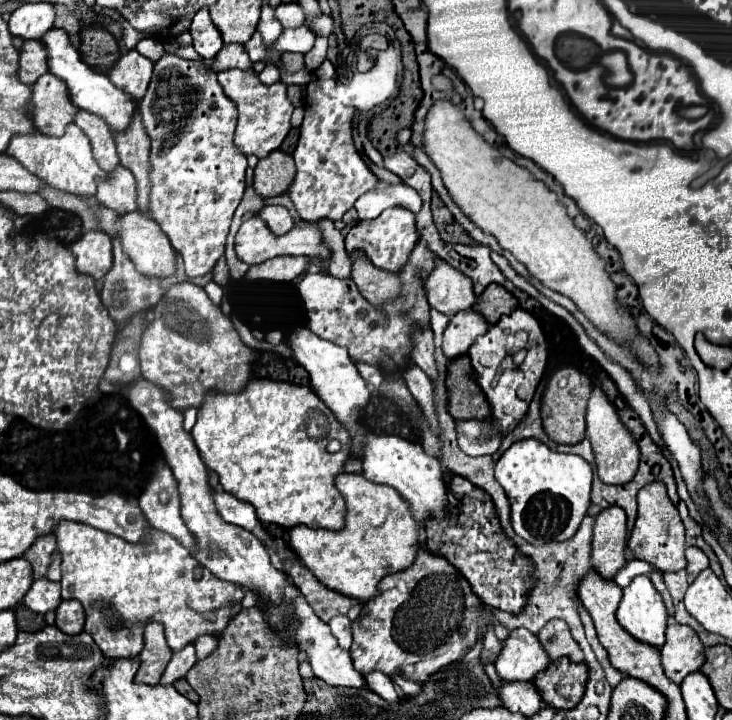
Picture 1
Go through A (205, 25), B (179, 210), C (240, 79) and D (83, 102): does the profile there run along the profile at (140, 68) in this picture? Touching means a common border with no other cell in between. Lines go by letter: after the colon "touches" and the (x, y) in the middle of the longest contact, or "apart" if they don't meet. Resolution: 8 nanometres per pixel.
A: apart
B: touches (148, 83)
C: apart
D: touches (120, 87)

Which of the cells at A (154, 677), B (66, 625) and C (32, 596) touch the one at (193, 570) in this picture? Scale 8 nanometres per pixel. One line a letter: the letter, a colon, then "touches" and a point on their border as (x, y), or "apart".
A: touches (164, 636)
B: touches (82, 606)
C: touches (60, 591)

